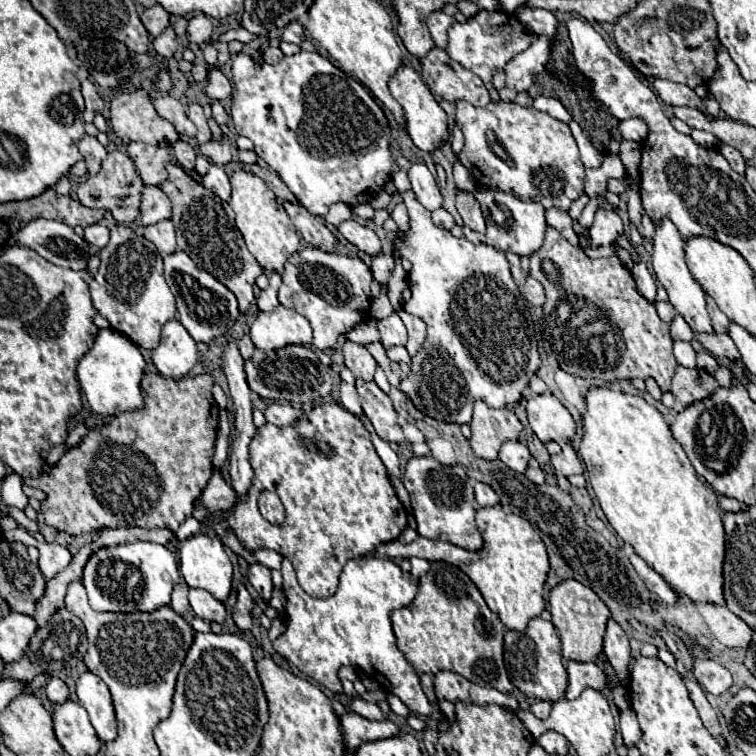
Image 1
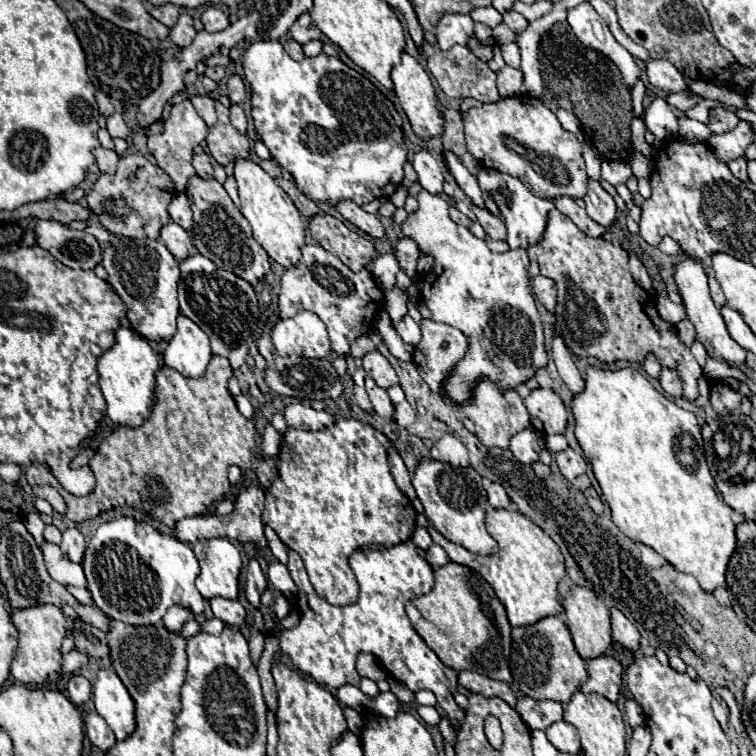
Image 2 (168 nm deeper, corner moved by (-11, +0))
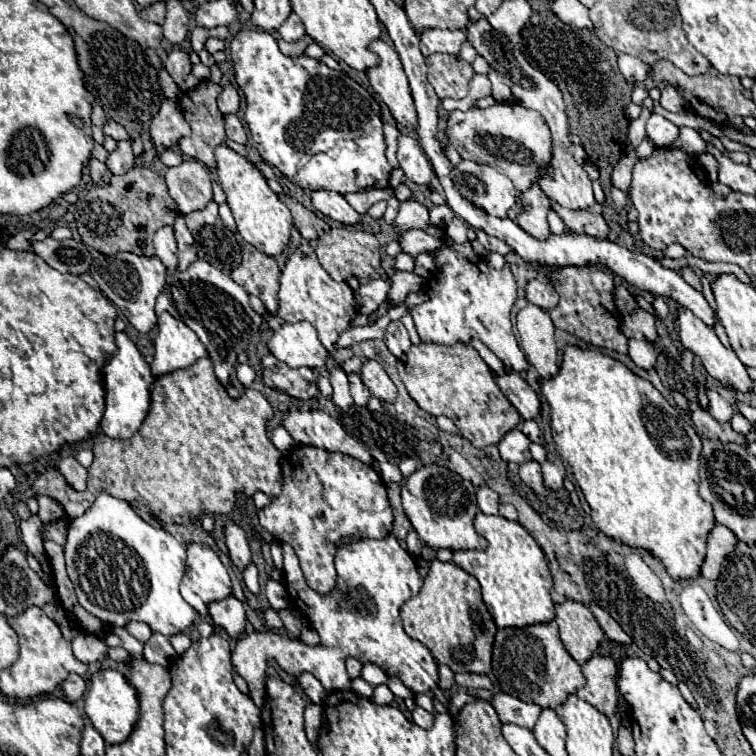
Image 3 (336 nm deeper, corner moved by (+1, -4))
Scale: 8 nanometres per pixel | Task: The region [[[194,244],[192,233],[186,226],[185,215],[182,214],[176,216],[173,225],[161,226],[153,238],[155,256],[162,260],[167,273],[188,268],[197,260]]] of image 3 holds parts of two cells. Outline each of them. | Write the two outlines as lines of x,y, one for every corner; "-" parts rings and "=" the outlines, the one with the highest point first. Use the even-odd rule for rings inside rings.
180,214
176,216
173,230
175,232
179,260
177,269
183,270
197,260
197,250
194,246
194,238
188,226
186,226
185,215
=
173,225
161,226
155,232
153,248
155,248
155,256
158,256
162,260
162,264
166,266
167,273
175,272
179,260

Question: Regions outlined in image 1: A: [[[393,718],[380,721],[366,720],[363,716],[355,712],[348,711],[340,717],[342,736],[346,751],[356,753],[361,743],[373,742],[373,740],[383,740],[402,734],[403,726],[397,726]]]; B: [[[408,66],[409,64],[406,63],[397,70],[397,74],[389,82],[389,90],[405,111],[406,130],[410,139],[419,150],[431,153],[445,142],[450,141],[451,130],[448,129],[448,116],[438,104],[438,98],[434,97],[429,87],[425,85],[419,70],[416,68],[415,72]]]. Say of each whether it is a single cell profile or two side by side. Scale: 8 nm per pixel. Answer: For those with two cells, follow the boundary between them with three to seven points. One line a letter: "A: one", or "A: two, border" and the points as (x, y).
A: one
B: one

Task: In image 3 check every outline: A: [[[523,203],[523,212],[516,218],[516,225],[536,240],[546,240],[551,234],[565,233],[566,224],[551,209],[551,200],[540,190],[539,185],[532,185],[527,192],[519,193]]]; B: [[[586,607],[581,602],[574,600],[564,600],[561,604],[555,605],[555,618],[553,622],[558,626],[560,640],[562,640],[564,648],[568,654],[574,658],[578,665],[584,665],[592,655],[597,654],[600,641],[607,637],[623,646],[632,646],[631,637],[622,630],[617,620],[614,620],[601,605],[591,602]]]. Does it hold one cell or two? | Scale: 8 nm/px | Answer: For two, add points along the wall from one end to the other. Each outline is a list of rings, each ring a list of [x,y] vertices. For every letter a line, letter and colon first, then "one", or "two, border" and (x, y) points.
A: two, border (550, 209), (545, 217), (547, 225), (553, 233)
B: two, border (589, 607), (597, 622), (605, 636)

